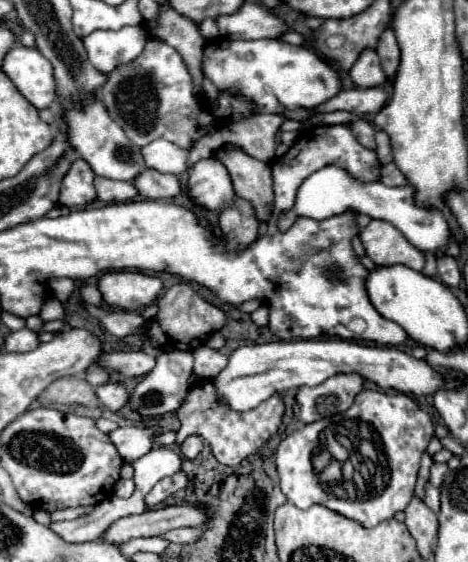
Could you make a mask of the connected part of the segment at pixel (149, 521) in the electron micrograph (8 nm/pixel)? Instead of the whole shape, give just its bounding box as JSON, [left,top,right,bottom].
[104,505,206,545]

